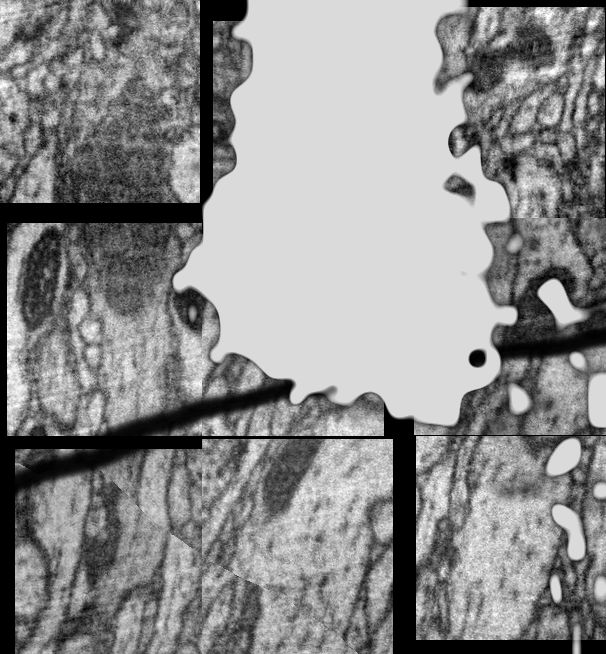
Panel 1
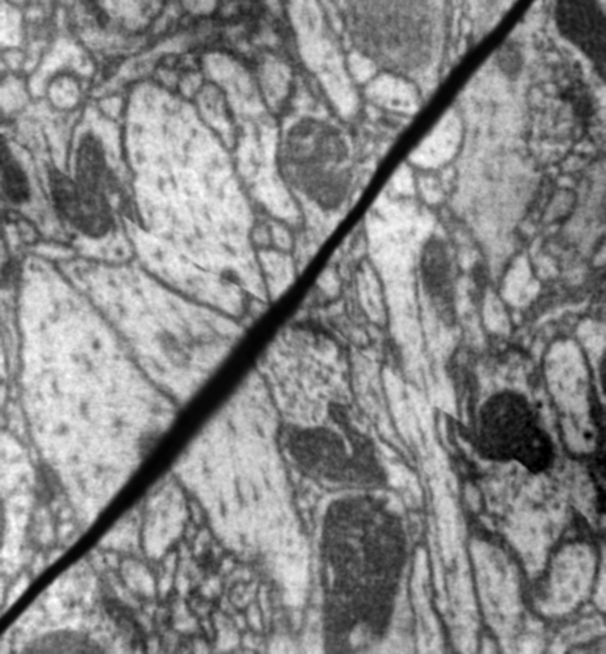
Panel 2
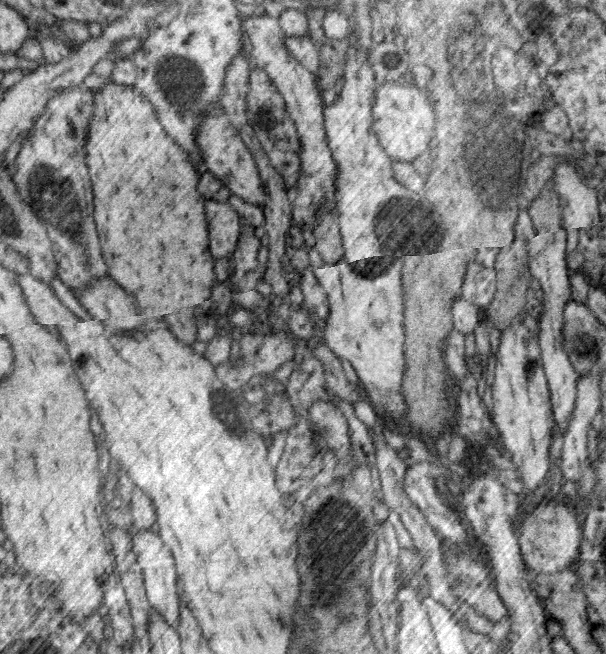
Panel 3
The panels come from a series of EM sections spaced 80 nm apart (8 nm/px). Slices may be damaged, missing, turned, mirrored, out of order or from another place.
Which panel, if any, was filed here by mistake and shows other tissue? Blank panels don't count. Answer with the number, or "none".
none

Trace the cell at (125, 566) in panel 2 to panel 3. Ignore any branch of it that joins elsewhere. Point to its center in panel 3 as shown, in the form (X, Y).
(121, 624)

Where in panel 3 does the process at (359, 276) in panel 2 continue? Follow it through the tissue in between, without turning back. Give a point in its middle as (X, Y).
(314, 301)

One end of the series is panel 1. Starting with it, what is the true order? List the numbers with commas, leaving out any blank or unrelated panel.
1, 3, 2

